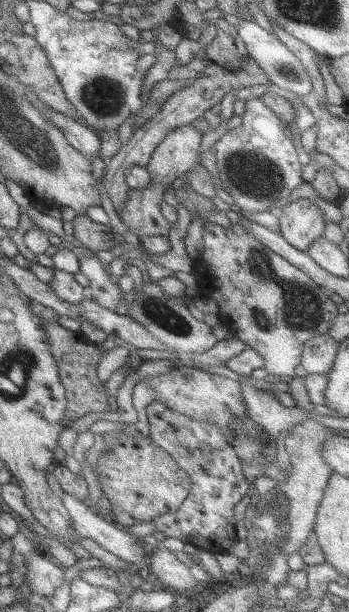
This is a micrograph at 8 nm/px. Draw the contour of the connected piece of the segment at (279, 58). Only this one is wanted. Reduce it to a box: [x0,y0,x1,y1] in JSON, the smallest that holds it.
[236,20,314,98]

